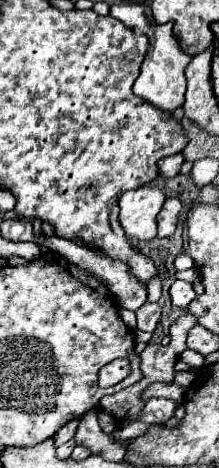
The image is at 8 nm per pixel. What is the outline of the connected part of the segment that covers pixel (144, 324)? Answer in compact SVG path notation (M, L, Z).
M145 302L135 314L137 314L137 328L143 332L153 332L161 316L161 306L159 302Z

